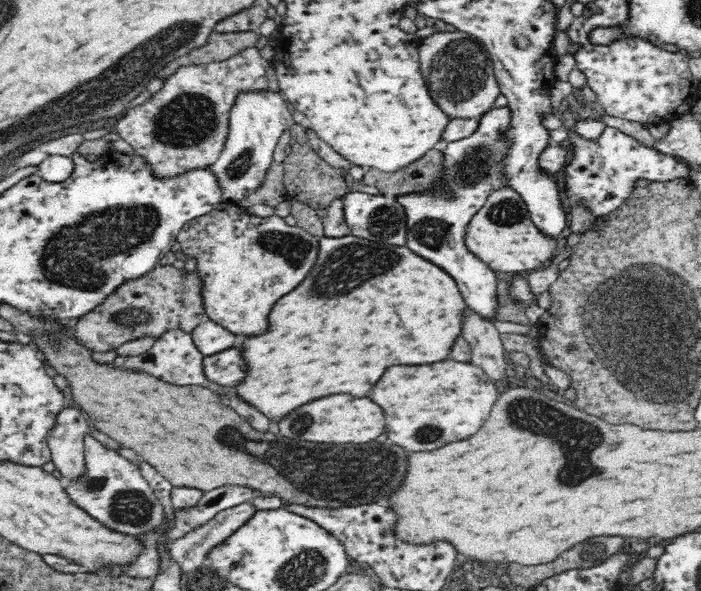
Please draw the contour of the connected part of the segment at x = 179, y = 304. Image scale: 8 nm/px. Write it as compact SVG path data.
M179 263L171 265L156 265L146 276L132 280L123 287L116 290L116 294L110 295L95 311L83 316L76 325L73 325L74 339L78 345L88 349L90 352L110 352L122 346L124 342L138 340L144 336L154 336L159 339L165 332L180 330L191 334L191 332L209 319L204 304L204 281L199 275L199 270L186 272Z

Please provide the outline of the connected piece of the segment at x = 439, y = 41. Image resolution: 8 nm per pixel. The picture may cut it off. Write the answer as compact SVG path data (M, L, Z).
M455 30L454 32L437 32L421 39L419 44L419 59L424 72L424 78L428 82L428 90L432 92L432 98L448 112L451 118L476 118L489 112L495 100L501 95L498 83L493 75L493 66L488 53L481 42L471 34Z

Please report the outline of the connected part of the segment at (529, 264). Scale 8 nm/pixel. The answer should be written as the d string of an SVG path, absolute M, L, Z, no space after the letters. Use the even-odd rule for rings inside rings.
M501 188L487 196L484 207L472 218L467 228L467 247L492 270L500 272L533 272L550 264L558 252L560 240L542 232L530 219L524 201L514 191Z

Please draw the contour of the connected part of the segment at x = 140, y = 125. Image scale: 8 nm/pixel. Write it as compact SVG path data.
M249 48L228 60L212 60L180 68L168 77L166 86L146 103L129 108L117 122L116 130L146 164L151 176L157 180L174 180L190 172L206 170L222 154L230 130L230 115L238 96L244 93L261 93L268 90L265 59L257 48Z

